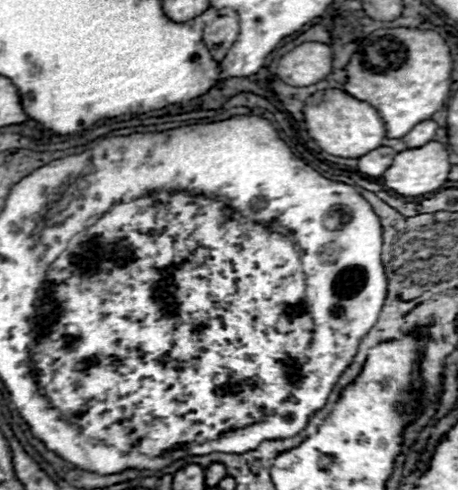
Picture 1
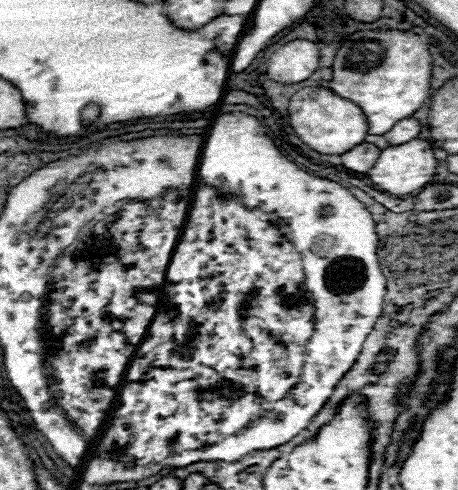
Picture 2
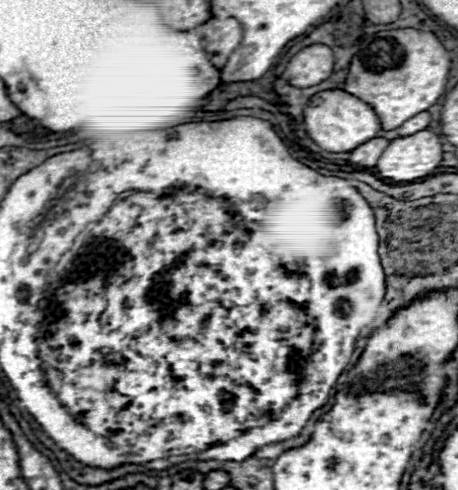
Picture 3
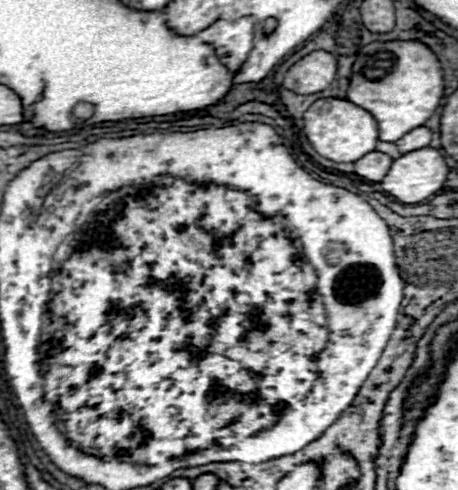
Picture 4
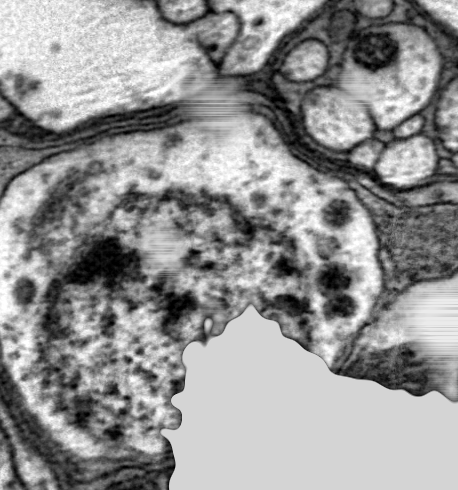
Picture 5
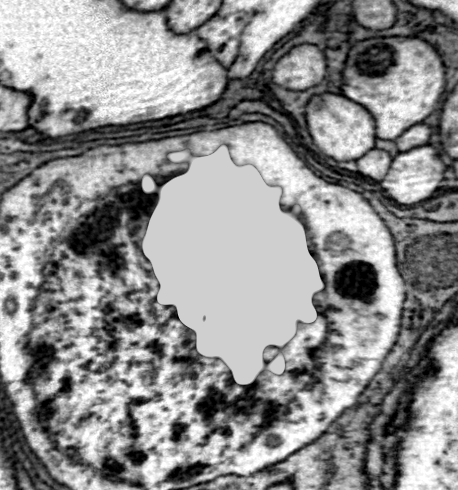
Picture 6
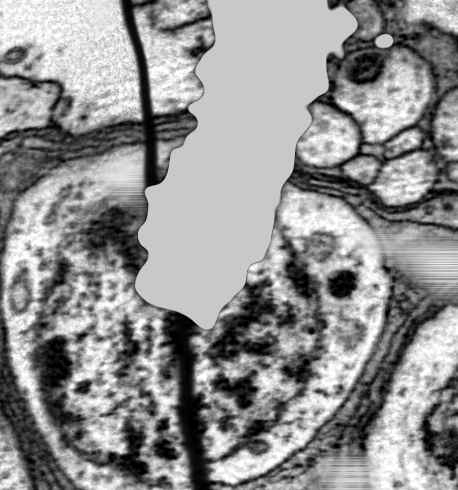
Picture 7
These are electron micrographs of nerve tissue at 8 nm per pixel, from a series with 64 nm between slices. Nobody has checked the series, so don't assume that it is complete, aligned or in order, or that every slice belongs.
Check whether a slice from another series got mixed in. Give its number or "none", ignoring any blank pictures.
none

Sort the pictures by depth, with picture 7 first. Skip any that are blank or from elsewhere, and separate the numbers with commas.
7, 6, 4, 2, 1, 3, 5

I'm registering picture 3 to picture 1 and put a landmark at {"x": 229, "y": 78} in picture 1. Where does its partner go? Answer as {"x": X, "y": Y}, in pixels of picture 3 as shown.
{"x": 232, "y": 83}

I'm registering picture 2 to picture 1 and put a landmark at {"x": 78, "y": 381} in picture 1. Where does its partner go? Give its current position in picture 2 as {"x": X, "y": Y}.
{"x": 96, "y": 391}

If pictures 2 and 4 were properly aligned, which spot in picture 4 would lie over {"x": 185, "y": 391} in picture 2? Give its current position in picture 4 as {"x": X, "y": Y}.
{"x": 200, "y": 390}

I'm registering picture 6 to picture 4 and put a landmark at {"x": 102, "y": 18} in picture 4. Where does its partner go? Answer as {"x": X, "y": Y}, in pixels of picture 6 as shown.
{"x": 106, "y": 18}

